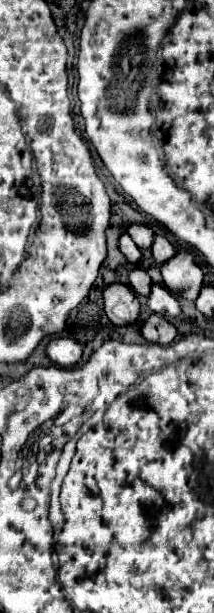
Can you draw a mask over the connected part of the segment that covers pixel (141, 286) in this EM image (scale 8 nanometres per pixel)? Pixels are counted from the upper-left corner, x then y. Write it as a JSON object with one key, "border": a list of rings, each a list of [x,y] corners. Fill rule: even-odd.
{"border":[[[135,268],[135,270],[131,270],[129,272],[129,284],[131,284],[131,288],[139,294],[139,296],[149,296],[151,294],[151,278],[149,278],[149,274],[147,272],[143,272],[143,270],[139,270],[139,268]]]}

